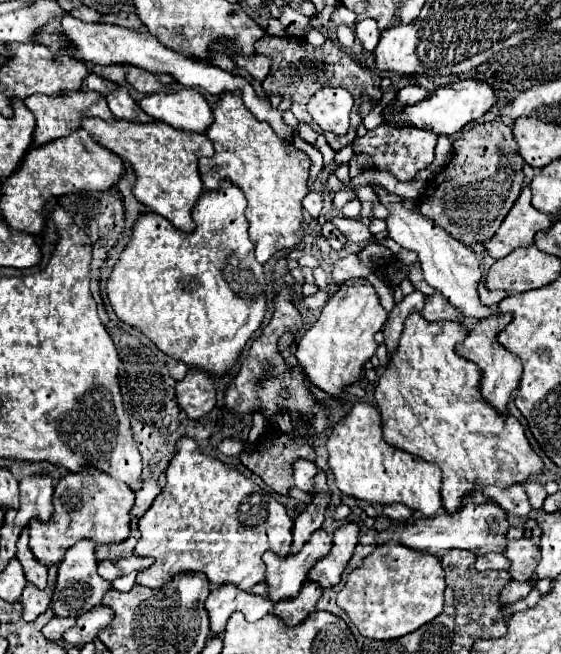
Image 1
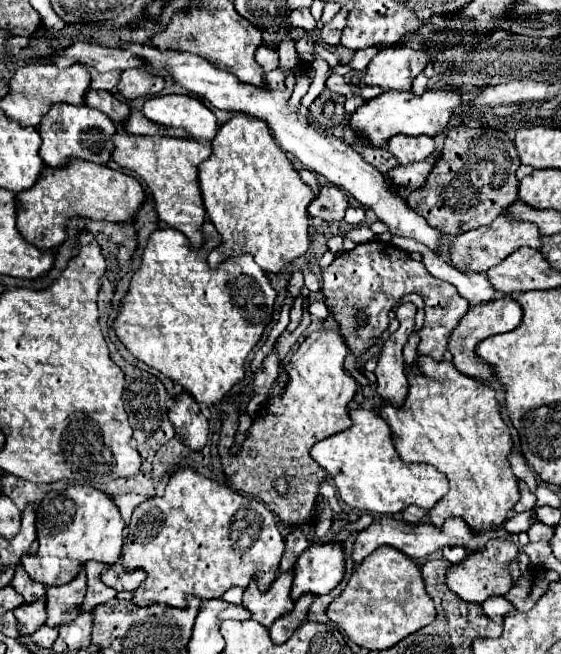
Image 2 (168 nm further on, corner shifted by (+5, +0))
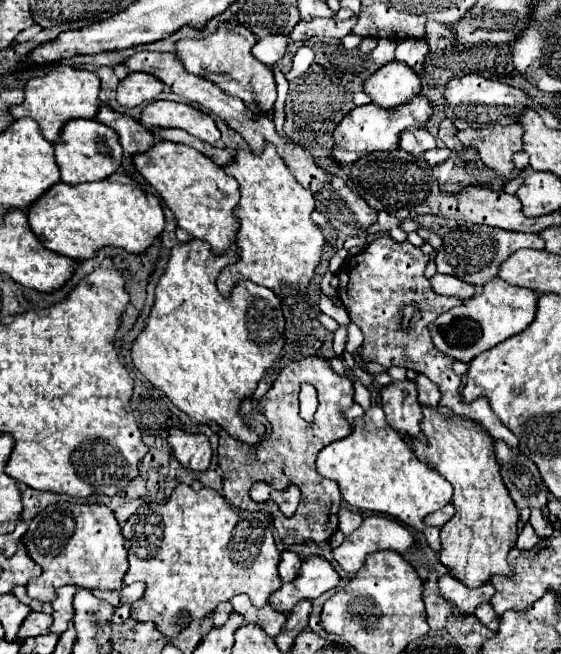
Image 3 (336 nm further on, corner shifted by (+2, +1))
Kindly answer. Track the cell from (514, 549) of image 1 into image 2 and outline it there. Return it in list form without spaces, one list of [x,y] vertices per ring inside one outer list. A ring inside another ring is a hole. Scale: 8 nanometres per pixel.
[[[504,538],[489,540],[485,548],[481,548],[479,552],[471,552],[459,564],[453,564],[447,570],[445,582],[449,590],[453,590],[461,600],[471,604],[481,604],[489,596],[505,596],[505,592],[509,592],[511,588],[507,564],[511,558],[517,558],[518,554],[519,549],[512,541],[506,541]]]

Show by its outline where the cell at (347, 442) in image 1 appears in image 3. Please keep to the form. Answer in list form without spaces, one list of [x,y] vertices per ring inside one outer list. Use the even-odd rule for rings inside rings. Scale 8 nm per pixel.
[[[381,406],[370,407],[362,417],[354,419],[352,425],[354,431],[348,437],[334,441],[320,451],[316,461],[318,473],[338,483],[342,499],[348,505],[360,511],[386,513],[416,527],[426,535],[434,553],[438,553],[441,550],[439,528],[426,527],[422,519],[450,503],[452,485],[438,471],[432,471],[416,459],[404,437],[388,425]]]

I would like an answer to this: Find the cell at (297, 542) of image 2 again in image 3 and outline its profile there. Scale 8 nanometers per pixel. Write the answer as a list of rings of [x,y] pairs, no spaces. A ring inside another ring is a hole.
[[[284,551],[282,553],[282,559],[280,559],[280,565],[278,565],[278,571],[280,571],[280,579],[286,583],[286,581],[292,581],[298,573],[300,573],[300,557],[294,553],[294,551]]]

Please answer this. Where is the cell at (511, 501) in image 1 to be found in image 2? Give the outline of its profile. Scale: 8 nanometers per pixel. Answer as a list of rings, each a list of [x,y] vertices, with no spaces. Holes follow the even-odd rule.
[[[519,480],[519,502],[515,504],[515,512],[525,512],[525,510],[533,510],[535,506],[535,494],[527,488],[527,484],[523,480]]]

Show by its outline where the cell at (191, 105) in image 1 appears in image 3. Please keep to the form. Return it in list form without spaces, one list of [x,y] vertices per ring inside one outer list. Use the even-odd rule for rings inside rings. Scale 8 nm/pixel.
[[[178,101],[148,103],[140,115],[140,123],[146,129],[178,127],[210,145],[218,145],[218,141],[220,141],[220,131],[208,113],[204,113],[192,105],[186,105],[186,103],[178,103]]]

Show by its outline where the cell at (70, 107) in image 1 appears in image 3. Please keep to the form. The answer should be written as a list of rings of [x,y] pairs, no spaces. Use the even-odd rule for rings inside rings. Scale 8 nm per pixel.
[[[72,119],[70,123],[64,123],[60,131],[60,141],[56,141],[54,145],[54,157],[60,167],[62,181],[72,185],[106,179],[120,169],[124,159],[118,133],[96,119]]]

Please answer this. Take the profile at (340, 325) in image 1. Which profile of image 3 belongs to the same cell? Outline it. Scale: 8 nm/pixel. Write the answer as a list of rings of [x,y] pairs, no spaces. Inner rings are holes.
[[[302,357],[298,361],[292,361],[286,365],[278,377],[274,379],[270,391],[258,401],[260,411],[268,419],[272,433],[268,441],[262,441],[258,451],[248,451],[248,455],[240,455],[240,441],[232,439],[224,429],[220,435],[220,469],[224,471],[224,497],[228,503],[240,507],[240,509],[252,509],[252,499],[248,495],[252,483],[256,481],[268,481],[276,489],[284,489],[286,485],[294,483],[302,491],[300,499],[300,511],[304,519],[308,519],[308,527],[312,527],[312,537],[308,533],[308,541],[326,541],[332,537],[332,533],[338,529],[338,509],[340,509],[340,489],[336,481],[324,479],[316,471],[316,455],[320,449],[330,445],[332,441],[344,439],[352,433],[350,421],[344,417],[344,411],[354,405],[354,383],[348,377],[338,375],[326,357]],[[302,383],[310,383],[318,391],[318,411],[312,423],[304,421],[300,417],[299,393]]]

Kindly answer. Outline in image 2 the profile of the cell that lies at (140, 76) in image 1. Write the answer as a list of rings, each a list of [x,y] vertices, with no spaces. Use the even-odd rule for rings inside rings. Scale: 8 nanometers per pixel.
[[[125,70],[121,72],[121,80],[117,84],[117,90],[123,98],[133,100],[133,98],[143,98],[143,96],[153,96],[159,94],[165,86],[165,80],[161,76],[153,76],[145,70]]]

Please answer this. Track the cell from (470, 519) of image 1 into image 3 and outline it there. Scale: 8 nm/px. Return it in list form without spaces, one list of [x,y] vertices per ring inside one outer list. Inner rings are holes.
[[[372,515],[334,549],[334,559],[346,573],[356,573],[364,565],[364,557],[374,551],[392,549],[406,553],[410,547],[414,547],[414,537],[404,525],[396,519]]]

